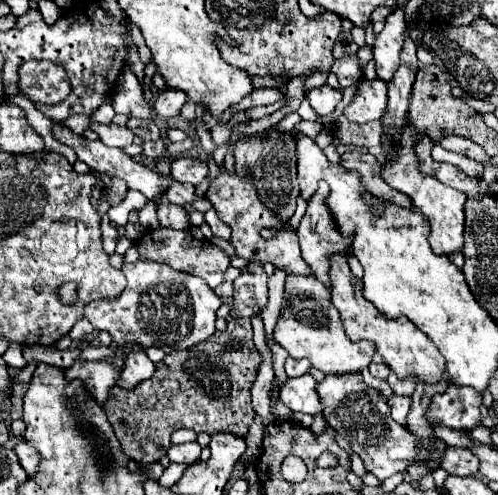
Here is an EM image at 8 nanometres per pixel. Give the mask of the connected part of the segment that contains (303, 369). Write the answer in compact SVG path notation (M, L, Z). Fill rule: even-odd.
M287 358L285 362L285 372L289 378L293 376L299 376L299 374L307 374L311 368L311 362L309 360L293 360L293 358Z

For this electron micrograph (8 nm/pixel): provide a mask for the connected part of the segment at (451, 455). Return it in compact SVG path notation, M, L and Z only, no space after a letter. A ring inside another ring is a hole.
M447 446L441 456L441 468L455 476L473 476L477 472L477 458L467 448Z

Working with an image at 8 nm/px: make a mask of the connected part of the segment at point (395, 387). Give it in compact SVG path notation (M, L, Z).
M389 374L387 378L391 390L397 394L397 396L411 396L413 390L415 390L415 380L413 378L397 378L395 374Z

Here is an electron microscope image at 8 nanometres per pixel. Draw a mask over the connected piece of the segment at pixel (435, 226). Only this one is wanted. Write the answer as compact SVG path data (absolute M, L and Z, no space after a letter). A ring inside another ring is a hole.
M405 126L405 150L401 150L401 158L397 158L397 162L393 162L393 166L383 166L383 176L391 188L407 194L411 198L413 206L427 216L429 226L431 226L429 244L431 244L433 252L449 256L463 248L463 230L465 230L463 206L465 206L467 196L459 190L443 186L437 178L425 176L417 170L417 158L413 154L413 142L417 140L417 136L419 136L417 130L413 130L411 126Z

